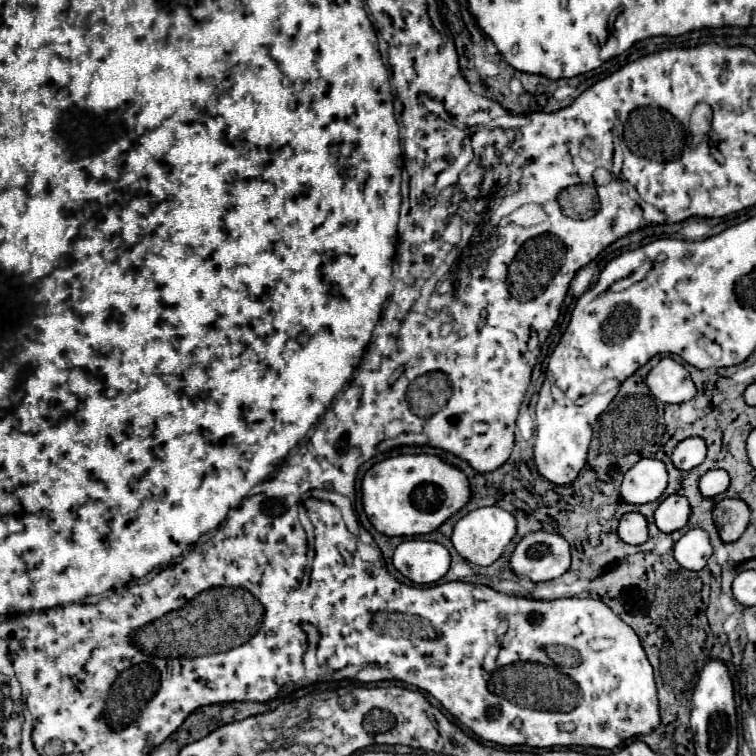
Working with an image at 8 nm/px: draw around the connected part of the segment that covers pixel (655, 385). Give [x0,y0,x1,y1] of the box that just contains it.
[648,358,696,404]

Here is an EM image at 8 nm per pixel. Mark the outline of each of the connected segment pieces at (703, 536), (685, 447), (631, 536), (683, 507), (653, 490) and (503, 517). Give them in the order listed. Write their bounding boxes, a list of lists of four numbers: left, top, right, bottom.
[[674,528,712,570],[672,436,706,470],[618,512,648,544],[654,494,690,532],[620,458,668,504],[452,506,516,566]]

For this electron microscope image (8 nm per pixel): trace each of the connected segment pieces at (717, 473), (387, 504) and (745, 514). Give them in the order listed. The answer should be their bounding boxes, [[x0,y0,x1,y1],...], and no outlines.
[[700,468,730,498],[362,454,470,536],[714,498,750,542]]

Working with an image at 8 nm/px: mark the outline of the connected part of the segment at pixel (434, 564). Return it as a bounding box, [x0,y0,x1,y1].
[394,540,450,584]

